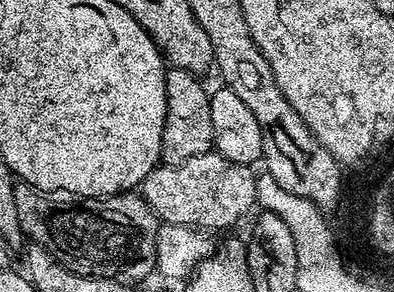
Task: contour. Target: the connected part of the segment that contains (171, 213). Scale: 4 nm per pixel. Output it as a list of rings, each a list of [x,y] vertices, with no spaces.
[[[214,150],[207,154],[199,154],[199,158],[190,158],[182,164],[161,164],[153,168],[151,174],[147,174],[147,178],[139,185],[139,192],[151,206],[158,221],[202,230],[229,228],[236,220],[243,219],[257,200],[257,180],[253,177],[253,171],[250,165],[231,162]]]

